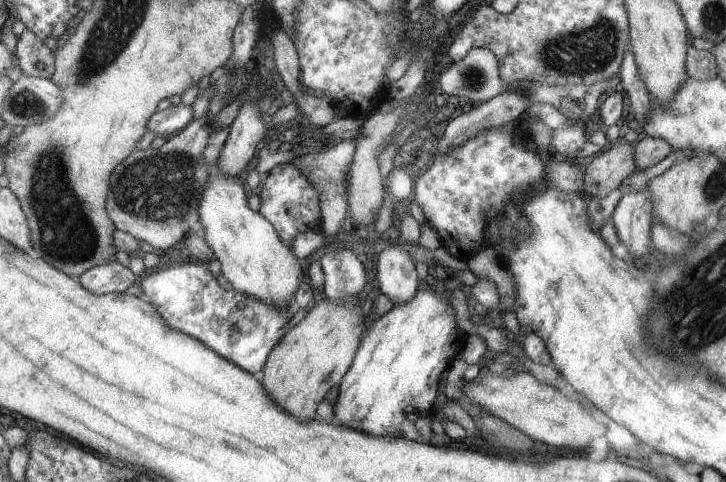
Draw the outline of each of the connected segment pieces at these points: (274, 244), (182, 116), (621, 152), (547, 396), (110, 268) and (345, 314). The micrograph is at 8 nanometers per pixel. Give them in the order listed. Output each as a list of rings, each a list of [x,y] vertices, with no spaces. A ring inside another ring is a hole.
[[[208,148],[208,154],[203,154],[210,180],[200,196],[199,224],[204,230],[204,240],[214,252],[214,258],[222,265],[222,279],[233,290],[260,298],[260,302],[293,308],[294,294],[304,282],[304,270],[294,258],[292,250],[286,248],[286,243],[280,240],[275,227],[259,211],[248,208],[242,182],[234,180],[230,174],[224,174],[218,150],[223,152],[223,149],[216,148],[216,154]]]
[[[180,102],[169,106],[166,110],[160,110],[147,126],[148,131],[154,132],[156,136],[169,136],[177,130],[184,129],[192,120],[194,120],[192,106]]]
[[[622,142],[607,148],[596,156],[586,172],[582,192],[591,197],[604,198],[612,190],[618,189],[625,178],[638,171],[634,160],[635,143]]]
[[[483,370],[470,382],[466,382],[458,391],[458,397],[452,399],[460,402],[462,398],[472,404],[480,404],[488,414],[510,424],[530,439],[546,443],[556,448],[574,448],[582,450],[596,438],[602,438],[608,428],[597,422],[592,412],[580,402],[570,400],[560,390],[539,382],[534,375],[526,371],[508,376],[496,375]]]
[[[112,260],[112,262],[100,264],[100,266],[94,266],[94,268],[83,273],[78,280],[92,294],[121,294],[126,293],[128,288],[134,286],[136,276],[128,267]]]
[[[323,295],[318,296],[312,310],[298,324],[284,334],[283,339],[271,352],[267,365],[260,372],[262,383],[271,398],[284,410],[302,419],[314,419],[318,404],[324,400],[332,386],[338,386],[355,362],[356,348],[365,328],[362,326],[360,308],[356,304],[332,302]]]

